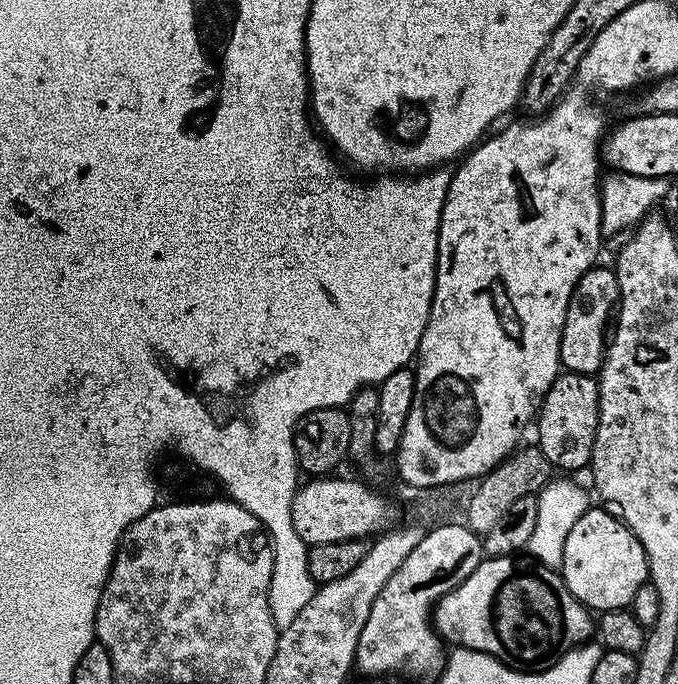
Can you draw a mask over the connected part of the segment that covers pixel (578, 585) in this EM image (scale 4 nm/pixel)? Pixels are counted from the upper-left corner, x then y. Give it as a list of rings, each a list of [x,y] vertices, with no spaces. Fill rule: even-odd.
[[[589,507],[566,538],[562,575],[570,594],[589,610],[628,608],[648,580],[648,559],[631,530],[603,507]]]

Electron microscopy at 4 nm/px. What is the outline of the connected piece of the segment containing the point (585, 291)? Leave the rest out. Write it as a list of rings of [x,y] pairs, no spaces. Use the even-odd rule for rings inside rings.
[[[593,266],[578,278],[574,286],[574,294],[570,294],[570,306],[566,306],[566,322],[562,322],[562,342],[560,343],[560,363],[567,371],[577,372],[583,376],[592,376],[599,373],[600,367],[604,365],[604,353],[606,351],[606,336],[604,331],[609,331],[610,317],[620,302],[620,291],[618,290],[618,278],[611,267],[600,268]]]

